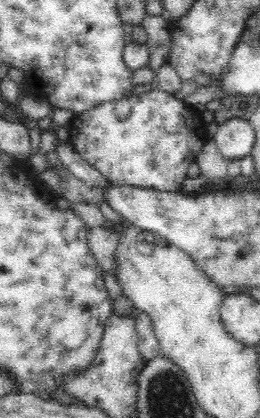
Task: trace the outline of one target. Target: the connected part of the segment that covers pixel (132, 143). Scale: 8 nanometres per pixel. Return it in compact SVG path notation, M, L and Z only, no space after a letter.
M151 89L148 92L143 92L138 95L132 95L128 98L116 99L110 102L103 102L101 105L95 106L93 109L87 110L83 113L78 113L74 116L75 118L68 125L69 128L69 138L72 146L76 149L76 152L86 160L86 163L93 166L102 177L108 179L110 184L114 186L138 186L140 188L157 190L160 192L176 192L180 191L184 179L186 178L186 170L188 166L195 162L198 152L202 150L203 144L208 140L207 138L207 127L208 127L208 117L194 108L191 104L188 104L186 101L181 102L174 95L170 95L162 90Z

